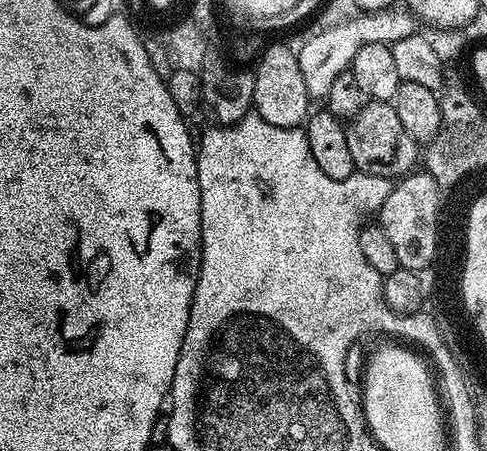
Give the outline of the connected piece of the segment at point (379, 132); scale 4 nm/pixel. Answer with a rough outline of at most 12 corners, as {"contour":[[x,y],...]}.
{"contour":[[366,101],[346,130],[356,171],[392,179],[418,143],[392,103]]}

